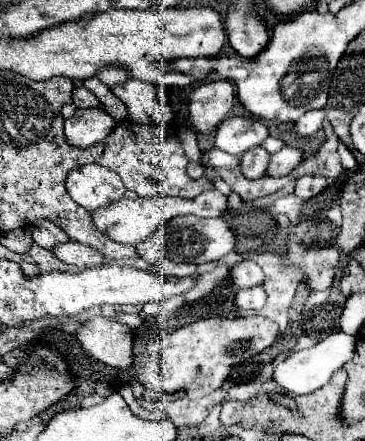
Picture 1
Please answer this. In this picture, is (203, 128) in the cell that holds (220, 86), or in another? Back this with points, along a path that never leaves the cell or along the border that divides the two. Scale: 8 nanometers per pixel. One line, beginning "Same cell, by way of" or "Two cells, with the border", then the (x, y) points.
Same cell, by way of (214, 103)

